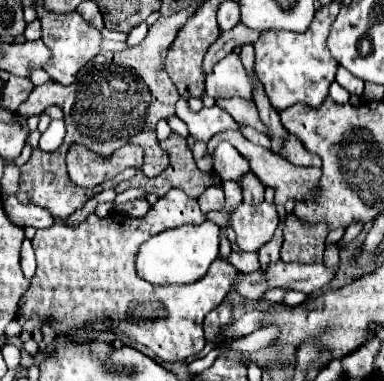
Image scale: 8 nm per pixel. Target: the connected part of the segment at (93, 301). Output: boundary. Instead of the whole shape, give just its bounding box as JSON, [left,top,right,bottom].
[20,190,336,362]

